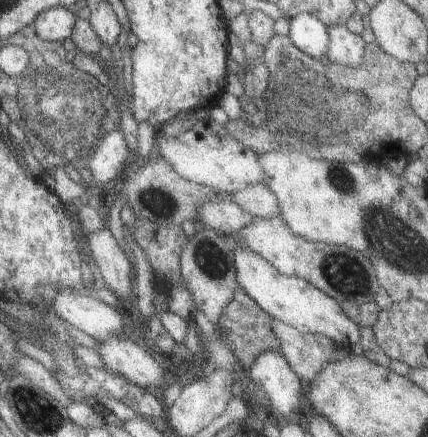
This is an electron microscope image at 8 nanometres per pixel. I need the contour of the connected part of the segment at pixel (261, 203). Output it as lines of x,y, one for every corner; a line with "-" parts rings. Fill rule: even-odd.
256,183
256,185
246,185
244,189
240,191
234,191
234,193
228,193
230,201
234,201
242,211
248,211
252,217
260,217
260,219
270,219
270,217
276,217
280,211
278,211
278,201
276,197
272,195
272,191
262,185
262,183

